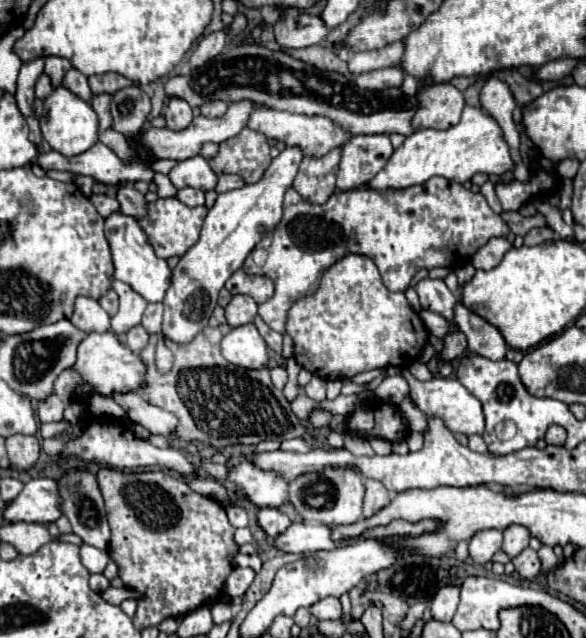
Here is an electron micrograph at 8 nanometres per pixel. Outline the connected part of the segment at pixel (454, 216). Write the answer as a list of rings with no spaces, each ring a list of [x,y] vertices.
[[[432,177],[424,185],[400,191],[374,191],[368,187],[338,191],[324,205],[308,203],[290,187],[280,223],[264,233],[260,241],[260,247],[268,253],[266,263],[258,267],[250,255],[242,269],[274,281],[276,291],[272,299],[258,305],[258,315],[270,329],[284,333],[286,313],[292,303],[312,295],[322,273],[346,253],[370,257],[390,291],[406,291],[418,271],[460,267],[488,239],[506,237],[508,231],[508,225],[488,207],[480,193],[472,193],[444,177]]]

